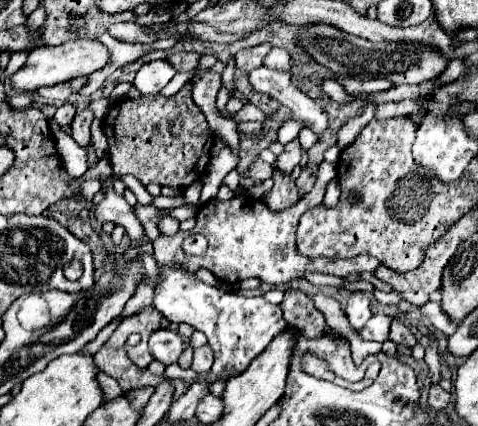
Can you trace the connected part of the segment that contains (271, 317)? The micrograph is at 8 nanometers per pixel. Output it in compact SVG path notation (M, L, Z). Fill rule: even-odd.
M137 254L137 262L143 264L145 276L143 282L155 278L155 296L153 296L153 306L169 320L169 322L187 322L195 326L195 330L201 330L207 336L208 344L211 344L215 352L215 362L213 368L209 370L209 378L213 382L223 374L223 370L235 368L243 372L251 360L261 354L267 344L277 336L279 332L285 330L285 320L283 312L279 306L265 302L263 296L243 296L237 292L223 292L221 288L207 286L201 280L195 278L195 274L183 274L175 268L165 268L159 264L153 254Z

